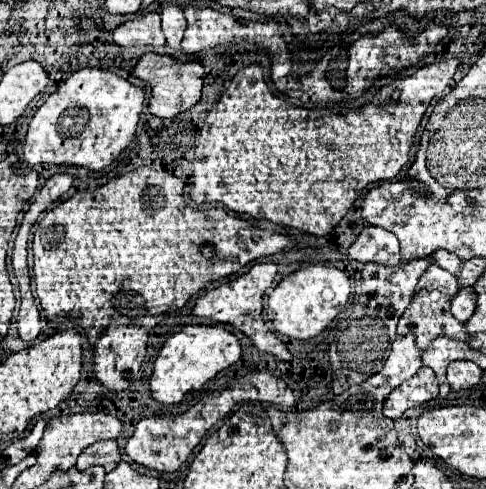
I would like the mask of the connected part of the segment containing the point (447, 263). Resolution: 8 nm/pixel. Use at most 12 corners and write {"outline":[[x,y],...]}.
{"outline":[[446,250],[434,252],[444,270],[454,276],[462,270],[462,260]]}

